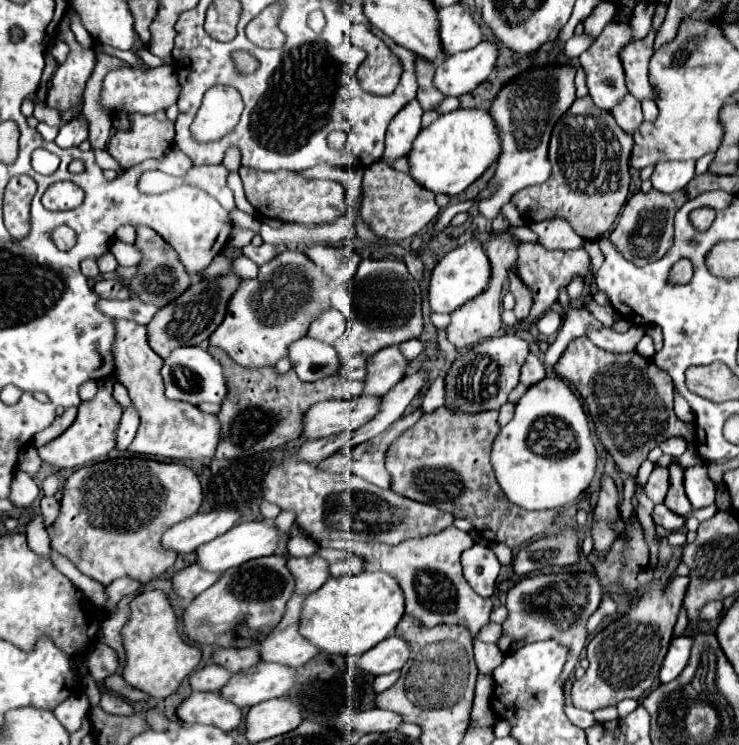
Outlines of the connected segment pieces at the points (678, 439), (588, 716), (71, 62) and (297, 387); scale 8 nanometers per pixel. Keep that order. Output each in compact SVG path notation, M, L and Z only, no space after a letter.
M673 436L673 438L667 438L663 444L659 444L659 448L663 450L663 454L671 454L673 458L681 456L685 452L685 438L683 436Z
M565 704L565 714L567 714L567 718L575 724L575 726L579 726L579 728L589 728L591 724L595 724L595 718L593 718L593 714L591 712L587 712L587 710L579 710L579 708L575 708L573 704Z
M66 14L56 34L56 39L65 42L70 47L67 60L57 68L51 78L51 90L47 96L47 106L65 112L73 104L77 104L83 96L83 88L87 78L95 66L95 52L81 48L70 29L70 14Z
M209 346L211 356L223 364L227 380L231 380L231 392L221 404L219 422L221 422L221 440L215 452L215 458L237 458L257 454L269 448L283 446L303 434L303 416L305 412L323 400L349 399L362 393L364 382L331 376L319 382L301 382L293 370L279 374L275 368L241 368L231 356L215 346Z

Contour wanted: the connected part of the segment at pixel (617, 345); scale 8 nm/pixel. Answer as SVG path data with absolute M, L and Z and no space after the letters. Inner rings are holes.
M593 326L587 328L587 338L593 344L597 344L603 350L615 352L615 354L631 352L637 346L637 342L641 340L643 334L645 332L643 332L641 326L631 326L625 334L619 334L613 328L601 328L601 330L599 328L593 328Z

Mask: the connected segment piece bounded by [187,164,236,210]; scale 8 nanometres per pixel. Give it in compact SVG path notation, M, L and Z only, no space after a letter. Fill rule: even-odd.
M223 164L201 166L201 176L199 176L199 166L195 166L187 174L187 182L207 190L211 196L217 196L217 200L223 202L227 210L233 210L236 205L235 200L233 200L233 192L227 186L227 176L229 176L229 170Z

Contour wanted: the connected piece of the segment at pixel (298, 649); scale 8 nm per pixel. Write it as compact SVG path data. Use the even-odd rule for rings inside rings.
M295 594L287 602L287 612L283 620L277 624L275 632L271 632L271 636L267 636L261 642L261 660L299 668L319 654L319 648L313 646L299 632L303 602L305 602L303 594Z

